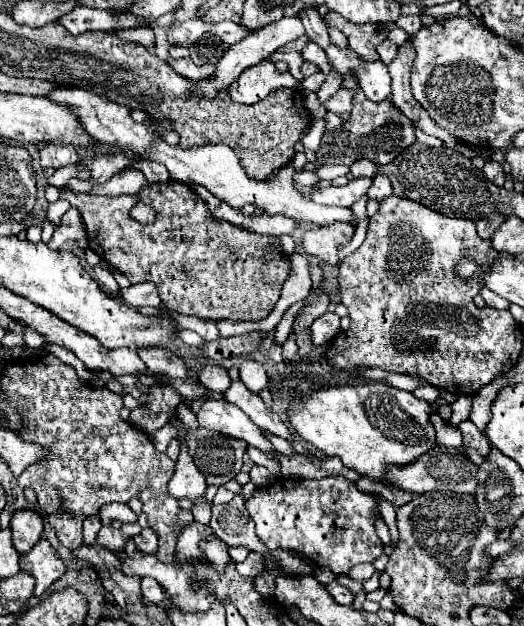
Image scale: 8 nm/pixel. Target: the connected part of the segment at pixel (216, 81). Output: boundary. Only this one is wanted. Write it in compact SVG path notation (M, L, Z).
M284 17L282 21L276 21L274 25L268 25L266 29L258 29L258 31L246 35L242 41L230 45L230 49L228 49L228 51L224 53L224 57L218 61L216 71L214 71L208 79L202 79L202 81L196 83L194 95L200 95L200 97L204 97L204 99L216 97L216 93L222 91L222 89L226 89L230 83L234 83L244 69L258 65L258 63L264 61L268 55L272 55L278 47L282 47L282 45L286 45L286 43L290 43L290 41L296 41L296 39L302 37L302 35L304 35L304 29L302 29L300 17Z

